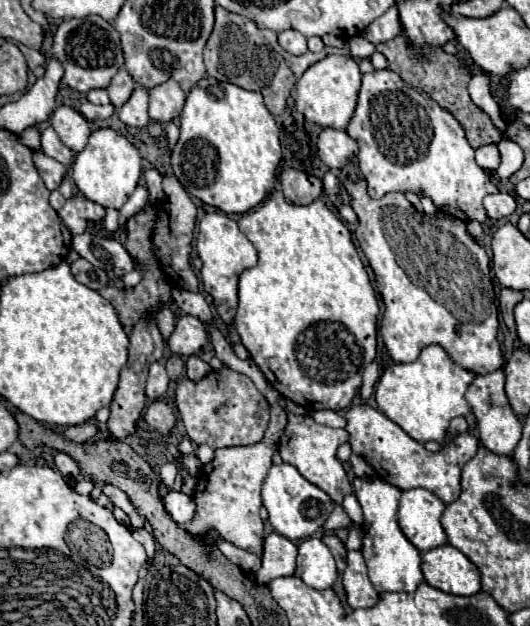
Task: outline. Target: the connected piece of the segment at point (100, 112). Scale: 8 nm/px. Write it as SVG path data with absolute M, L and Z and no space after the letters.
M82 102L78 108L76 108L86 120L96 120L96 118L110 118L114 114L114 106L108 104L108 106L96 106L92 102Z

